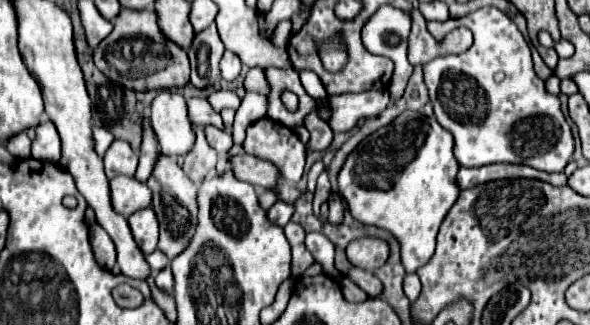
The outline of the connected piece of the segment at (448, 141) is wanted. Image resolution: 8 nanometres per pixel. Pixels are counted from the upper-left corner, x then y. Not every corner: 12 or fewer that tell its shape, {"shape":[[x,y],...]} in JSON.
{"shape":[[422,112],[338,172],[352,218],[394,234],[414,274],[460,194],[454,142]]}

